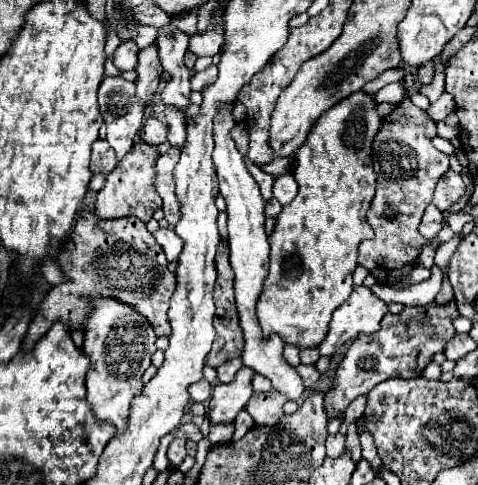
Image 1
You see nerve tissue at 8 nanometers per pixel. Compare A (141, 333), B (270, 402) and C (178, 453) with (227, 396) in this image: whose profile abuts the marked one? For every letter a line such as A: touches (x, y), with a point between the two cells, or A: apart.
A: apart
B: touches (248, 399)
C: apart

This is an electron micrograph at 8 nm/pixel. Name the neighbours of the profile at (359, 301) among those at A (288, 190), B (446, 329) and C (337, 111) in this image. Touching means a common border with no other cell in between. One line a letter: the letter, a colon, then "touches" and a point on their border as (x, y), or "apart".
A: apart
B: touches (375, 330)
C: touches (332, 313)

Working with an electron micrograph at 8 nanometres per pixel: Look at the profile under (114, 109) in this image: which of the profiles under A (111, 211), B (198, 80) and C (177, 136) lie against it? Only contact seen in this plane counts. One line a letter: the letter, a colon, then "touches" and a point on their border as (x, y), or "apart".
A: touches (128, 151)
B: apart
C: apart

